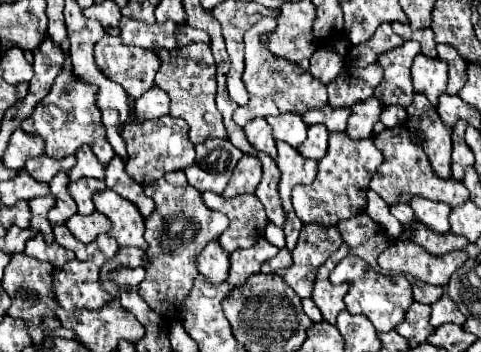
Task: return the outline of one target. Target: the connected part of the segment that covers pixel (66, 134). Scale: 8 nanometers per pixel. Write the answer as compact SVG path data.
M71 62L63 64L63 72L59 74L59 78L55 78L51 92L39 102L39 106L21 124L21 128L27 134L39 136L45 142L45 154L51 158L71 156L81 144L89 144L99 162L105 166L107 160L111 160L115 154L103 134L103 124L99 122L99 108L95 106L95 86L75 82L75 78L71 78Z

